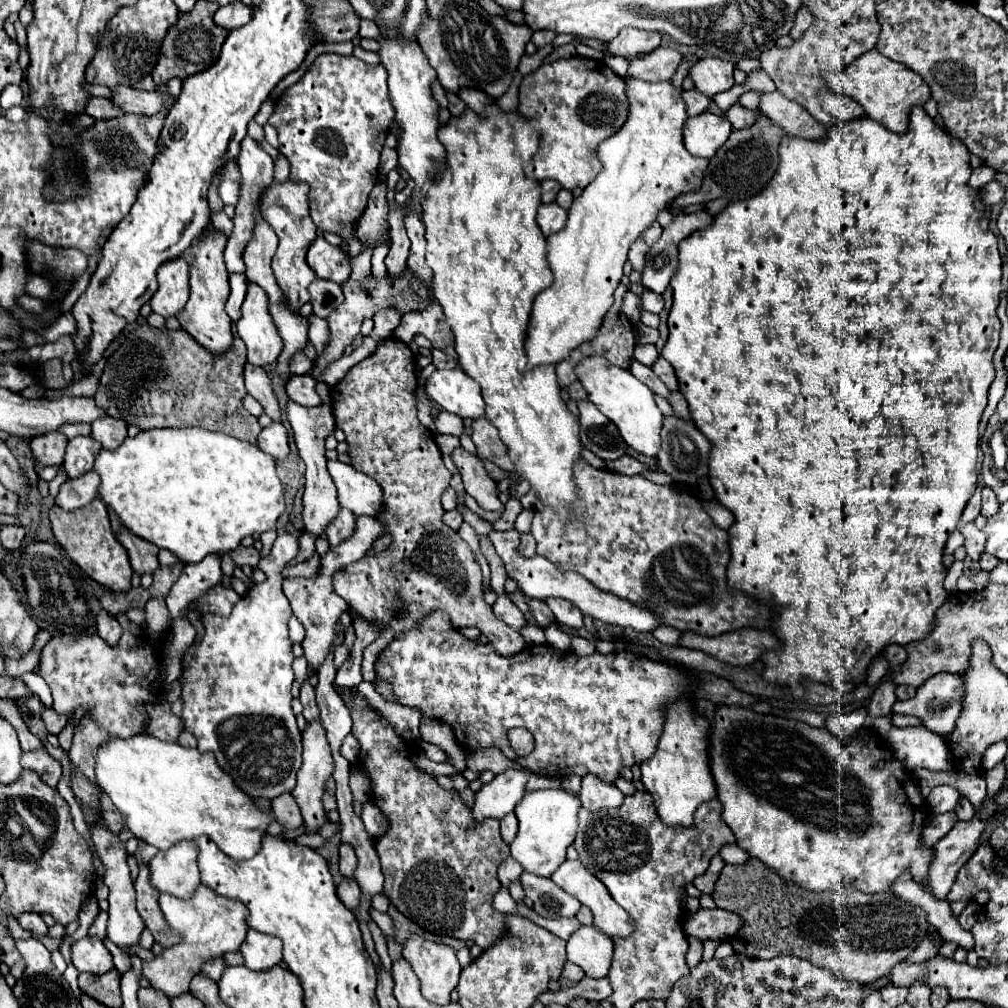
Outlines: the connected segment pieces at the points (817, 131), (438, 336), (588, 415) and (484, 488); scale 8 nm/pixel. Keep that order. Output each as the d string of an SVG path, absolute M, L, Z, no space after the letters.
M779 91L773 93L763 93L759 109L781 129L785 129L789 135L801 137L801 139L811 139L819 141L823 139L827 127L821 125L817 119L809 115L801 105L795 101L783 97Z
M435 301L429 309L425 309L421 313L403 315L399 327L393 333L403 343L409 343L415 335L425 335L433 343L435 349L447 353L455 361L459 359L457 353L455 353L455 345L453 345L453 333L451 333L449 325L443 319L441 305L437 305Z
M577 401L579 407L579 439L581 445L601 459L619 459L625 455L625 441L617 427L603 417L591 401Z
M457 447L453 451L453 461L463 477L467 495L471 495L477 501L477 505L485 511L503 511L497 481L489 477L489 473L483 467L483 461L477 455L467 453L463 447Z

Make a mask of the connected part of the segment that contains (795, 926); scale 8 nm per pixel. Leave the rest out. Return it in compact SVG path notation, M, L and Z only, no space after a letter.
M751 857L745 865L725 865L717 885L713 899L717 907L729 909L745 921L741 931L735 937L729 937L735 953L753 959L771 959L777 955L797 955L801 959L811 961L817 967L829 967L831 971L843 975L845 979L855 979L863 985L873 983L879 977L891 973L893 965L905 961L915 947L925 939L929 931L927 913L895 895L889 893L861 893L855 889L843 891L809 891L799 885L793 885L773 873L765 863Z

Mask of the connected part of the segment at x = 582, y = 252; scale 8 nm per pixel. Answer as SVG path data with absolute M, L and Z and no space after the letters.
M627 79L627 97L629 97L629 117L627 117L627 123L609 139L605 139L601 145L599 145L599 159L603 161L603 171L583 189L583 193L579 197L573 199L573 205L569 209L569 219L567 219L567 225L553 233L553 237L547 237L547 245L549 245L549 265L551 265L551 271L553 271L553 285L545 291L541 291L535 301L533 301L533 315L529 315L529 329L527 329L527 339L525 339L525 353L527 353L527 361L531 365L557 365L559 361L567 359L569 353L579 347L583 341L591 341L599 327L601 327L601 321L605 317L605 313L609 311L611 303L613 303L613 291L617 289L621 277L623 277L623 265L627 261L627 251L631 247L631 243L641 235L641 231L649 229L649 225L657 219L659 211L665 211L673 205L673 201L681 195L681 193L689 193L689 191L697 191L703 183L703 173L707 169L707 163L703 157L693 157L685 145L683 145L683 125L687 121L687 111L685 111L685 103L681 101L681 89L675 89L671 85L671 81L661 81L661 83L645 83L645 81L633 81L633 79Z

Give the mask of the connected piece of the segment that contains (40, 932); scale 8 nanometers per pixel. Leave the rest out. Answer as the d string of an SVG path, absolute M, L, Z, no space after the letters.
M23 913L23 915L19 917L19 923L21 923L21 927L33 931L33 937L35 937L35 939L41 939L41 937L47 935L47 931L49 931L49 927L45 925L45 921L43 921L41 915L37 915L37 913Z

